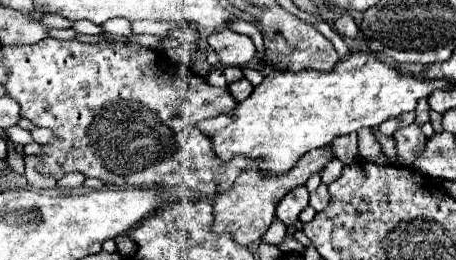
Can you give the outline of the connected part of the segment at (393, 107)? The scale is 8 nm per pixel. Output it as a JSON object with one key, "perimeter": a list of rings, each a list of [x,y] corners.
{"perimeter":[[[351,53],[345,61],[339,61],[333,73],[315,73],[315,71],[269,71],[261,85],[253,89],[253,93],[235,105],[233,119],[231,115],[217,115],[213,119],[205,119],[197,123],[211,139],[211,149],[215,155],[227,163],[235,155],[243,155],[247,159],[255,159],[259,171],[269,177],[277,177],[279,173],[287,173],[307,151],[329,145],[337,135],[355,133],[363,127],[379,127],[383,121],[397,117],[407,111],[415,111],[417,99],[429,97],[435,89],[439,89],[439,81],[433,79],[417,79],[413,75],[399,73],[397,67],[381,63],[373,57],[373,53]]]}

